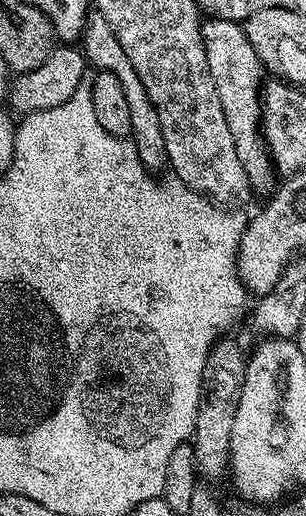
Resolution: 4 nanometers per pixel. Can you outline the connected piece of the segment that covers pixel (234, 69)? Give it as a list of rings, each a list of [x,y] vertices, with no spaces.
[[[206,18],[202,23],[202,41],[204,54],[208,62],[208,74],[212,78],[212,86],[216,86],[216,98],[220,98],[220,110],[224,110],[224,118],[228,122],[228,130],[232,130],[232,142],[236,146],[236,158],[240,158],[240,166],[248,178],[251,189],[255,193],[269,193],[275,187],[276,165],[270,159],[262,139],[262,90],[264,87],[264,69],[256,50],[252,50],[252,42],[248,42],[246,29],[237,20],[219,20]]]

